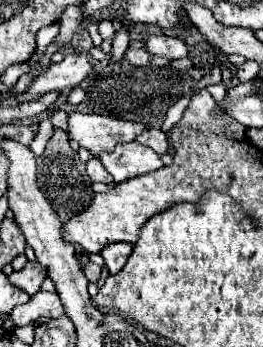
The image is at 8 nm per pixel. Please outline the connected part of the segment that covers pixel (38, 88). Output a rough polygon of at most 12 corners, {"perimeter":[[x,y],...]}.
{"perimeter":[[67,55],[39,73],[17,103],[37,101],[53,89],[79,85],[89,55]]}

